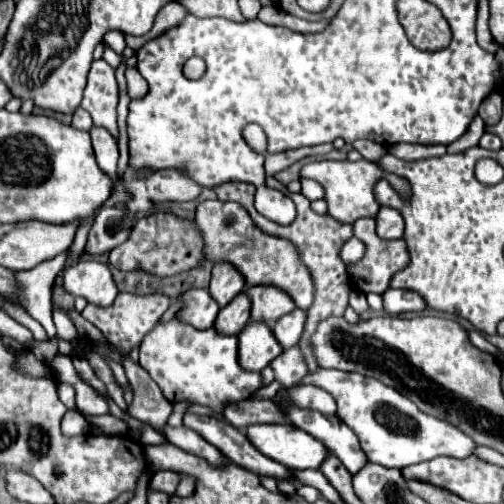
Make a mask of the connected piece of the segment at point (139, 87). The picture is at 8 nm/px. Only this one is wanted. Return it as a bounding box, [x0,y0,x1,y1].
[127,77,147,99]

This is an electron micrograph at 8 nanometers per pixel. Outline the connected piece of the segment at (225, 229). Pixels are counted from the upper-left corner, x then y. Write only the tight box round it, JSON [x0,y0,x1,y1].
[195,199,315,309]

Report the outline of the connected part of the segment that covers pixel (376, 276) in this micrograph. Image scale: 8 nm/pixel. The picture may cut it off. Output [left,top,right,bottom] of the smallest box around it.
[349,217,409,295]

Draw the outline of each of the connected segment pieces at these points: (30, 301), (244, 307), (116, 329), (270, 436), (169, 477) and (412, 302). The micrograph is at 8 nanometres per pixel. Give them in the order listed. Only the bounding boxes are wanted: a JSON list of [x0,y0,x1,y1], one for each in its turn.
[[15,253,69,337],[215,293,251,335],[81,293,171,351],[247,423,327,469],[149,471,181,495],[383,289,427,315]]

